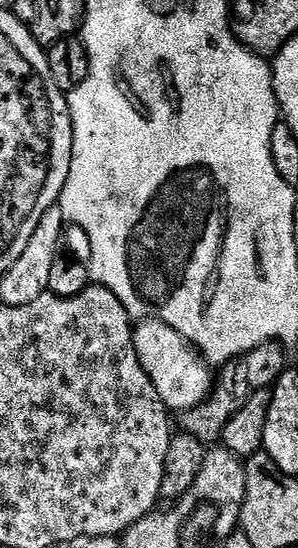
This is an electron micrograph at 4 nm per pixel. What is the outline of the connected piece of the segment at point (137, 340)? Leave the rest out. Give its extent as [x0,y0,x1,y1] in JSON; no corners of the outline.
[133,317,209,412]

